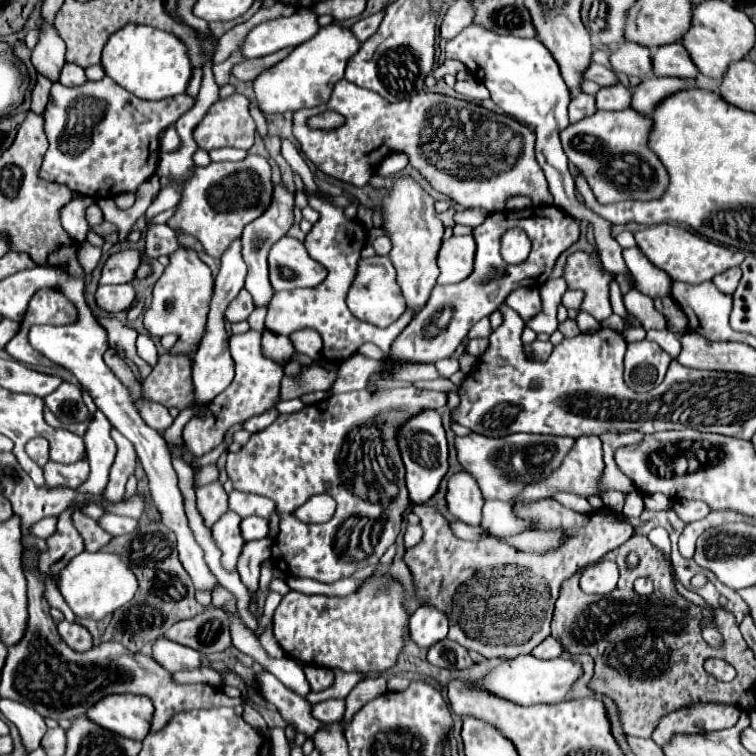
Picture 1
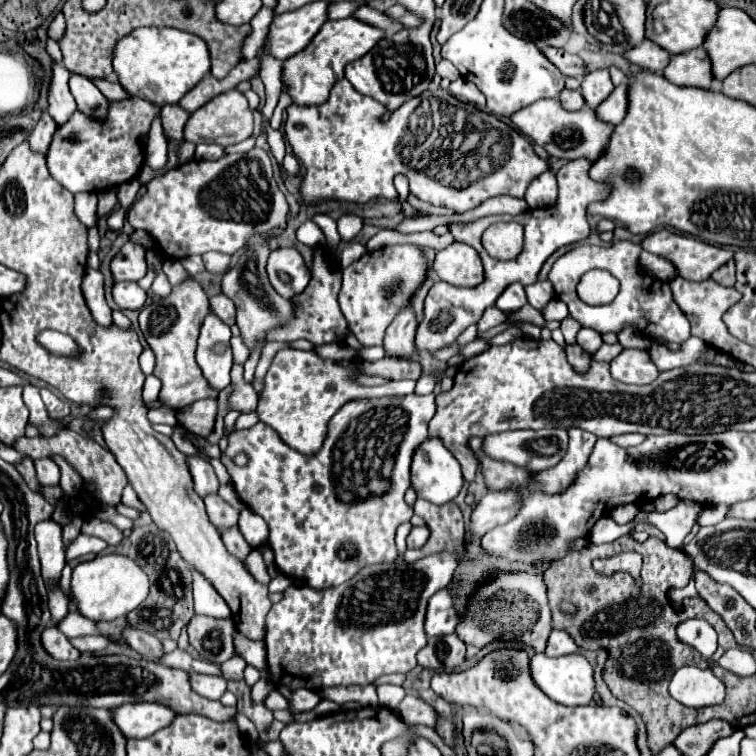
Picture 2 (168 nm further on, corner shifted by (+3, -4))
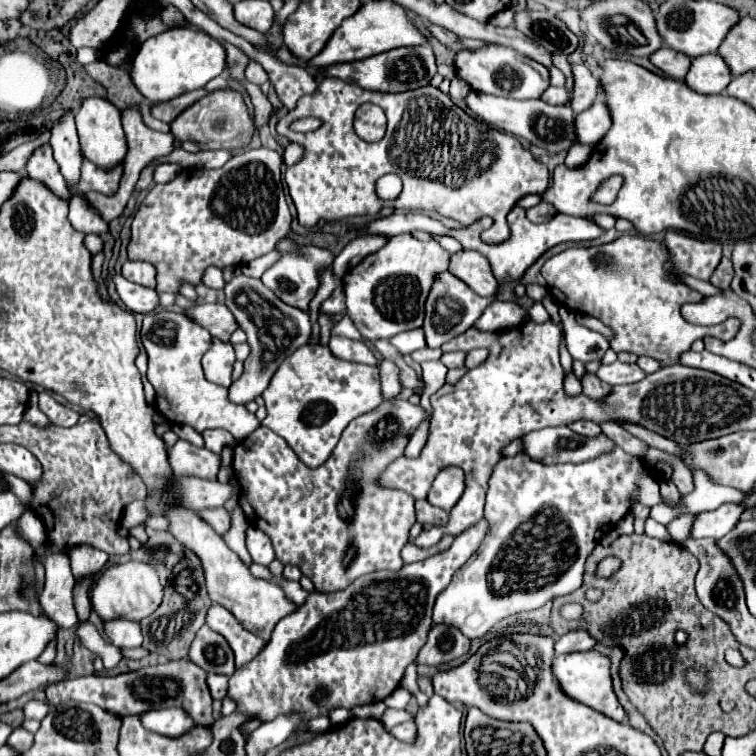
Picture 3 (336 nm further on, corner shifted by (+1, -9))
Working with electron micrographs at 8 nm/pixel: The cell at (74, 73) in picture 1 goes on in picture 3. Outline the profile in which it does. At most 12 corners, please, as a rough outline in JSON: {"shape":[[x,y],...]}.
{"shape":[[100,97],[76,113],[80,151],[104,171],[122,165],[120,111]]}

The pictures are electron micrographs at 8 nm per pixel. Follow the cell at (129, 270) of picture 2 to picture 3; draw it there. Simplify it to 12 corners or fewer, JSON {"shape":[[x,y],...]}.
{"shape":[[126,261],[122,275],[138,285],[154,287],[156,273],[150,263]]}

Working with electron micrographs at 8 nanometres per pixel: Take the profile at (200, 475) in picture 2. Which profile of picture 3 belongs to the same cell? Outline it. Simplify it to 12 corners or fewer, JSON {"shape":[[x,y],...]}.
{"shape":[[184,439],[168,447],[176,475],[216,479],[220,455]]}

